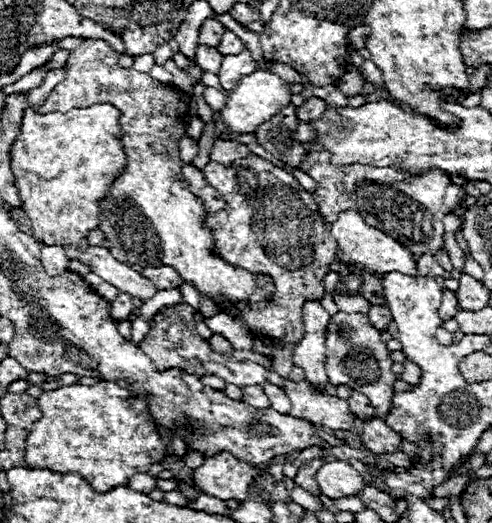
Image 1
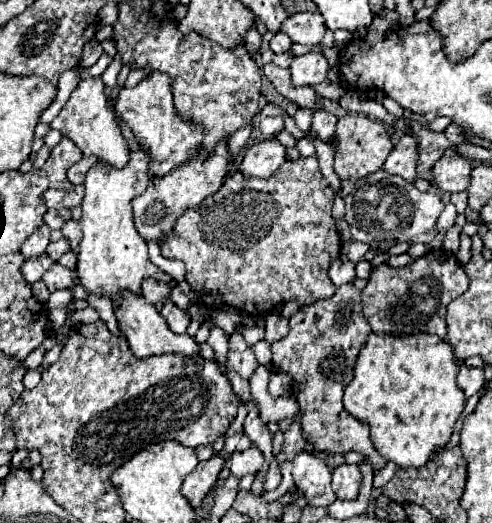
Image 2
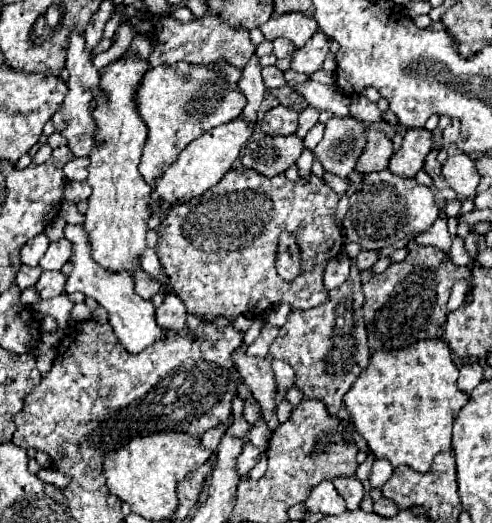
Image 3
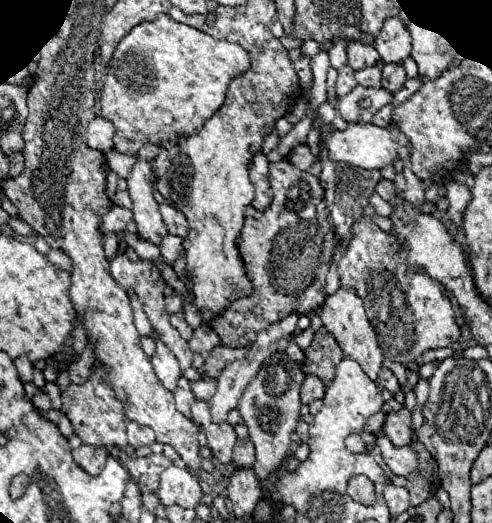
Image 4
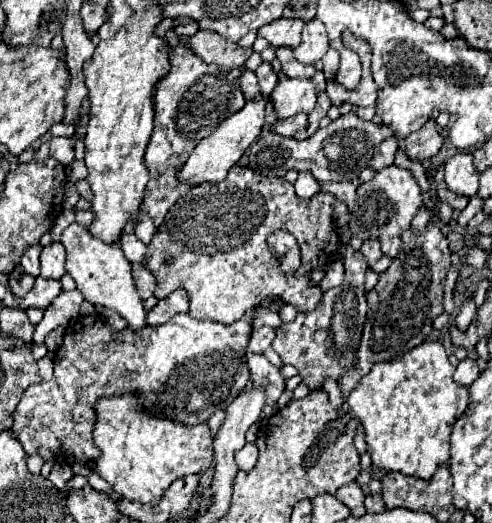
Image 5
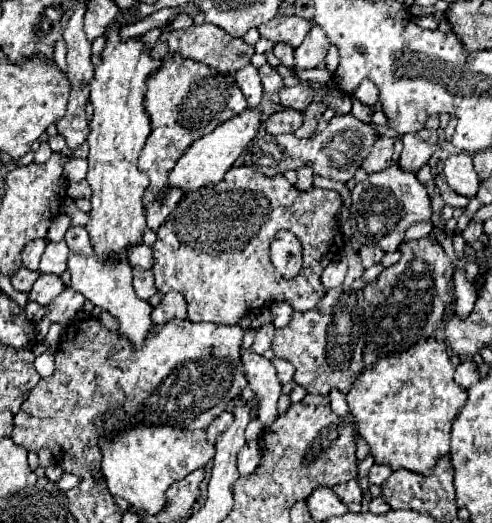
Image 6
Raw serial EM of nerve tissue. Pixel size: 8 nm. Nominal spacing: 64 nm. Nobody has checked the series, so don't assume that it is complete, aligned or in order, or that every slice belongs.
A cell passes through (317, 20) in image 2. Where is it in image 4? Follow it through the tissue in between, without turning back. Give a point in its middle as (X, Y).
(397, 427)

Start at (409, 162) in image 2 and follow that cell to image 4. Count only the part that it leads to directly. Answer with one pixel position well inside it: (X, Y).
(243, 495)

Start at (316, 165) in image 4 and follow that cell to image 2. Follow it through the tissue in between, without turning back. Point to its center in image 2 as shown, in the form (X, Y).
(153, 291)

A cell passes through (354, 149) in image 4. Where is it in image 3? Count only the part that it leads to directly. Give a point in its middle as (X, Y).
(134, 320)

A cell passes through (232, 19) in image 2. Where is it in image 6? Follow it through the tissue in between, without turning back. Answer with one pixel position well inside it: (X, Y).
(204, 43)

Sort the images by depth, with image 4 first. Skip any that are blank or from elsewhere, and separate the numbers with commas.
4, 1, 5, 6, 3, 2

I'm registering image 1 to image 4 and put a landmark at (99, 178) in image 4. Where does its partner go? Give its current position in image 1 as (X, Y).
(79, 290)

